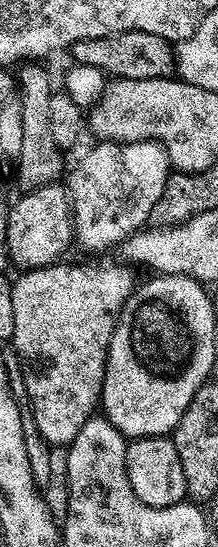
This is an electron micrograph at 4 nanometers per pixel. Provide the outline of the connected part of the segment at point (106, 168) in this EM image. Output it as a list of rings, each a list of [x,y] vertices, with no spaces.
[[[153,139],[136,143],[99,141],[94,145],[96,147],[89,148],[76,161],[71,176],[70,171],[66,176],[65,186],[68,195],[71,196],[71,208],[75,212],[75,234],[78,242],[83,242],[93,251],[103,251],[106,247],[116,248],[150,220],[153,205],[157,205],[167,184],[167,176],[172,174],[173,168],[171,160],[167,157],[167,151]]]

